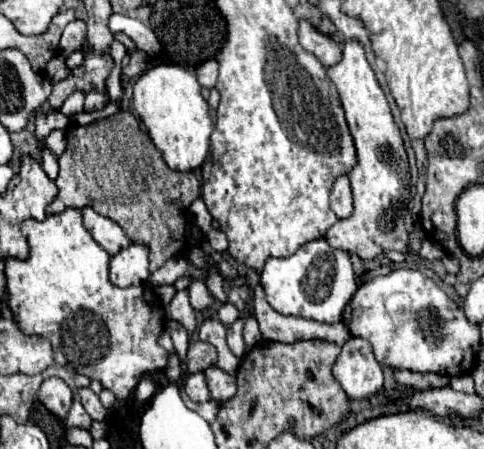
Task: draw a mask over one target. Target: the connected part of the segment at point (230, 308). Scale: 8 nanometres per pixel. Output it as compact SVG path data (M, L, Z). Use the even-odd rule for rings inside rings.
M228 302L228 304L220 306L220 308L218 308L218 312L216 312L214 316L216 316L216 318L220 318L220 322L224 322L226 326L230 326L230 324L238 318L238 314L240 314L240 312L238 312L238 308L236 308L234 304L230 304L230 302Z

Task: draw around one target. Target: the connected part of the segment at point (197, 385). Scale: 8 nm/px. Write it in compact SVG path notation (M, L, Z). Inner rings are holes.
M194 372L186 378L186 394L194 402L206 402L210 400L210 390L206 384L204 372Z

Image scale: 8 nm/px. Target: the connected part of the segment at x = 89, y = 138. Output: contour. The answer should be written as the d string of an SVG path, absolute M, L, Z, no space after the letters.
M118 110L116 114L96 120L88 126L70 124L66 128L66 150L58 158L60 174L56 178L58 196L48 206L50 214L64 212L66 208L82 210L86 206L94 208L98 214L114 220L126 232L126 236L134 244L144 244L150 248L150 272L162 268L170 258L176 258L186 248L186 228L188 228L188 208L194 200L200 198L200 180L188 172L174 172L170 170L158 148L152 144L150 136L140 130L138 120L132 116L130 110Z

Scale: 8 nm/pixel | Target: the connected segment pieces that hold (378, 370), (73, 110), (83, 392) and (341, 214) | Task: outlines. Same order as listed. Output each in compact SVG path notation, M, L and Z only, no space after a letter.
M350 338L342 346L332 374L342 390L354 400L366 400L378 394L384 386L384 372L372 354L372 348L362 338Z
M74 90L74 92L64 100L60 112L62 112L64 116L68 116L68 118L74 118L74 116L82 114L82 112L84 112L84 96L86 96L86 94L84 94L82 90Z
M80 388L78 390L78 398L80 398L82 406L86 408L86 412L92 416L92 420L102 422L106 418L106 408L100 404L98 396L90 388Z
M338 176L332 194L330 194L330 208L336 212L338 218L348 218L352 214L352 192L350 192L350 180L348 176Z

